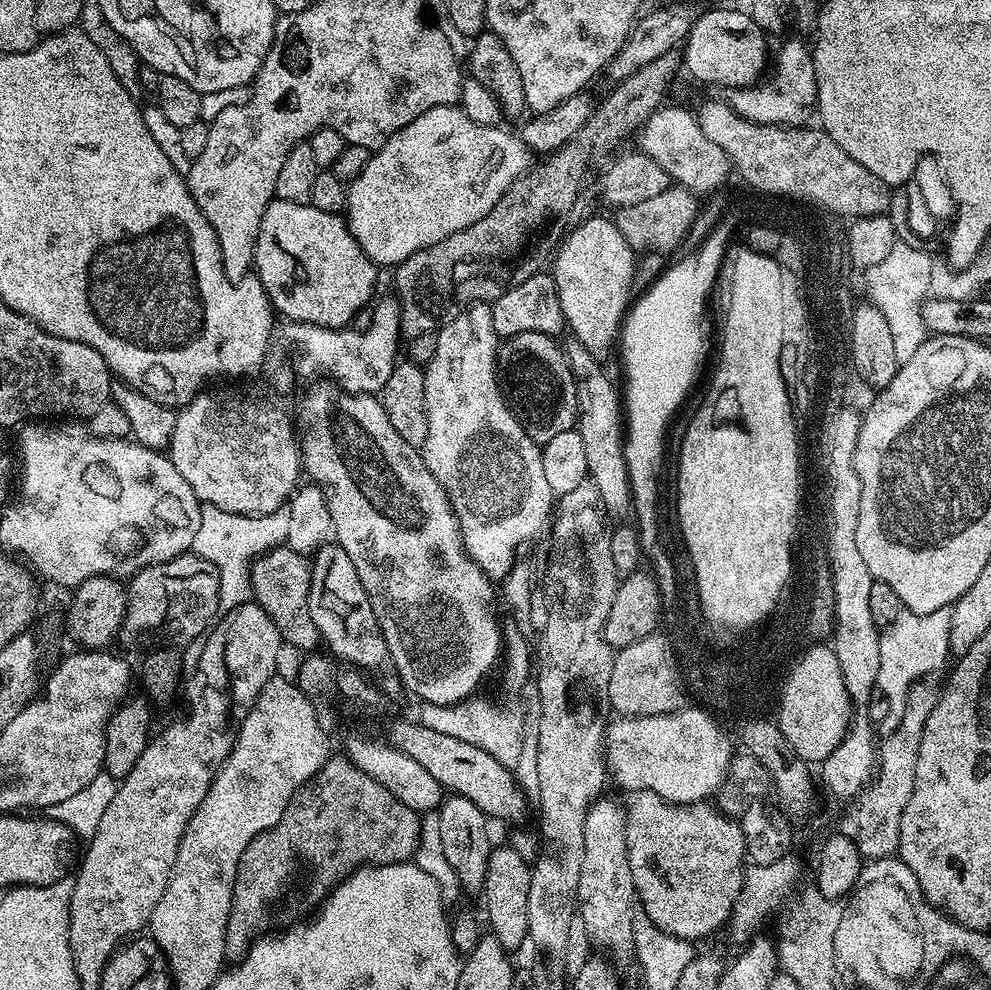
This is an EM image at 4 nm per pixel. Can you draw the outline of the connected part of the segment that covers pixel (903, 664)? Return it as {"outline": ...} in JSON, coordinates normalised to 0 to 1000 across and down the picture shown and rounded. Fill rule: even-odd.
{"outline":[[[953,618],[921,621],[919,625],[920,627],[909,625],[888,640],[888,683],[884,687],[884,695],[895,701],[897,712],[904,717],[911,716],[917,702],[916,694],[919,693],[924,679],[936,679],[939,675],[947,674],[949,666],[955,660]]]}

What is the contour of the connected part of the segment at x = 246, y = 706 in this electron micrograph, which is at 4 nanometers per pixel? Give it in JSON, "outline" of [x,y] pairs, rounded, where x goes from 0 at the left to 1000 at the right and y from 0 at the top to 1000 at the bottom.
{"outline":[[[254,608],[254,618],[246,622],[236,622],[231,615],[226,624],[240,624],[240,626],[226,626],[228,632],[226,665],[228,679],[234,691],[234,695],[232,694],[233,722],[237,728],[244,729],[250,723],[251,717],[255,715],[268,689],[277,682],[283,655],[285,656],[287,649],[275,626],[257,608]]]}

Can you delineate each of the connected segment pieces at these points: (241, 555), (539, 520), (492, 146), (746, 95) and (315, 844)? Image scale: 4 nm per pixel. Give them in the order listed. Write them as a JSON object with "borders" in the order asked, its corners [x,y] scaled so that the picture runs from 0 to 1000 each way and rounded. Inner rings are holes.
{"borders":[[[[207,509],[202,515],[202,530],[193,557],[220,573],[220,566],[251,566],[255,570],[265,558],[282,554],[290,546],[293,535],[293,519],[290,512],[267,521],[241,521],[232,519],[215,509]]],[[[481,305],[469,311],[439,336],[438,343],[440,353],[436,356],[436,365],[428,372],[432,437],[426,460],[462,523],[472,563],[492,581],[493,586],[505,588],[521,570],[521,557],[545,532],[548,534],[554,528],[559,517],[559,499],[547,475],[547,453],[533,441],[503,387],[503,340],[495,310]]],[[[460,105],[438,107],[392,138],[384,149],[372,157],[369,172],[350,187],[351,231],[376,267],[405,267],[418,256],[454,240],[454,236],[462,236],[462,232],[470,232],[470,228],[491,218],[514,188],[538,169],[537,160],[538,155],[520,132],[517,134],[496,125],[483,125]]],[[[795,38],[787,49],[782,49],[777,72],[762,85],[744,89],[738,94],[739,110],[749,119],[762,125],[785,125],[788,129],[811,129],[824,108],[824,85],[820,61],[815,46],[807,38]],[[783,61],[783,66],[782,65]],[[779,73],[779,74],[778,74]]],[[[347,762],[338,764],[336,763],[334,766],[328,768],[322,780],[299,801],[298,806],[289,814],[289,818],[285,822],[283,829],[274,836],[269,836],[264,842],[257,844],[252,851],[252,855],[248,855],[248,859],[241,871],[241,877],[238,880],[237,898],[234,901],[234,919],[230,925],[230,935],[226,943],[226,960],[231,971],[237,972],[241,970],[250,961],[255,949],[273,942],[284,935],[294,934],[296,931],[310,926],[316,919],[322,918],[323,914],[331,908],[332,901],[341,896],[346,889],[361,878],[376,873],[407,873],[419,866],[420,857],[424,854],[425,821],[415,817],[414,814],[408,813],[398,802],[390,798],[388,794],[383,793],[381,789],[378,789],[375,785],[371,785],[361,774],[355,772]]]]}

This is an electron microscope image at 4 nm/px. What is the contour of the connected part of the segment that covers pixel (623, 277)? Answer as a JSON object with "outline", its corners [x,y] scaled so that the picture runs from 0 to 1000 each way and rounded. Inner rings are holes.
{"outline":[[[601,218],[598,222],[589,222],[569,243],[561,255],[561,296],[567,305],[567,317],[571,324],[572,334],[578,335],[580,346],[591,349],[595,358],[602,362],[609,359],[618,352],[618,346],[623,346],[628,335],[628,324],[636,311],[638,299],[638,282],[642,279],[642,263],[632,241],[621,230],[619,223]]]}

